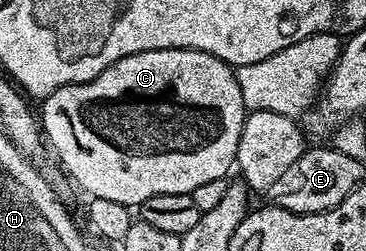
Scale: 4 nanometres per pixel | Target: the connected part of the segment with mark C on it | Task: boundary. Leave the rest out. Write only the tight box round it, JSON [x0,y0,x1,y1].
[40,50,247,208]

